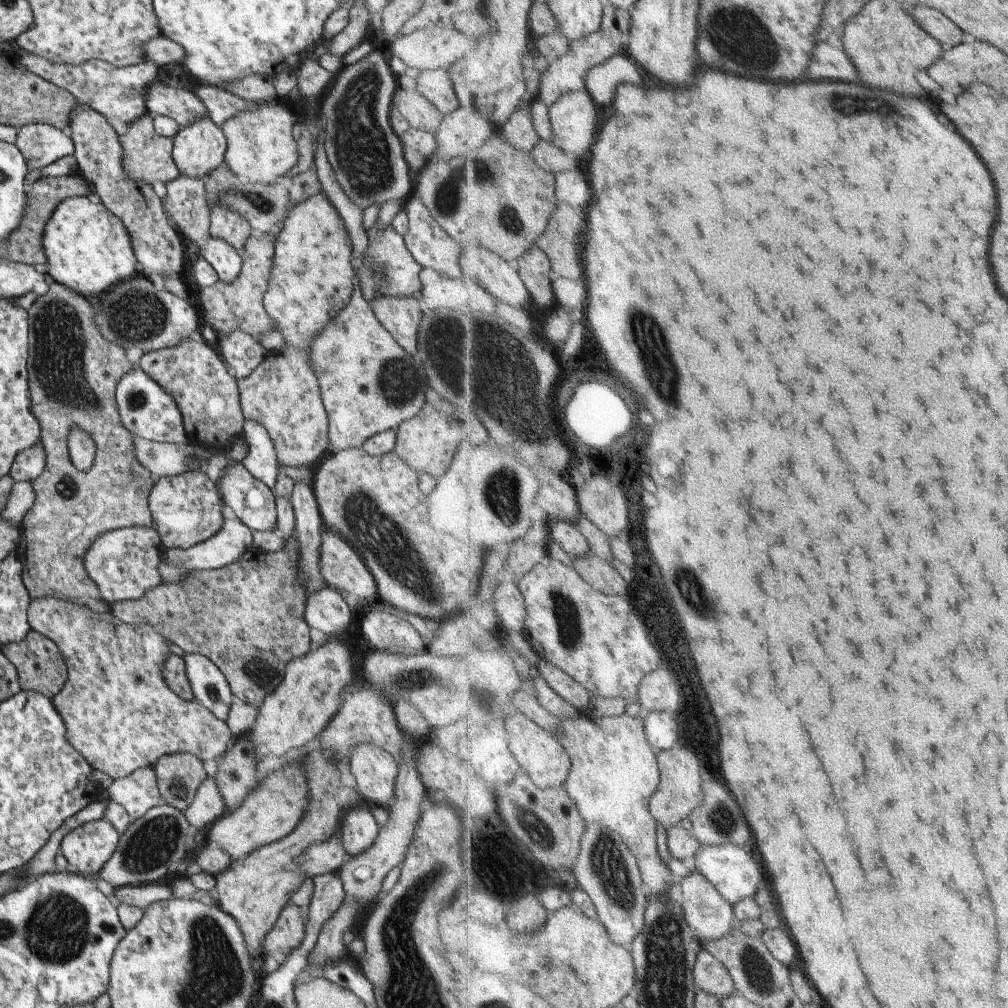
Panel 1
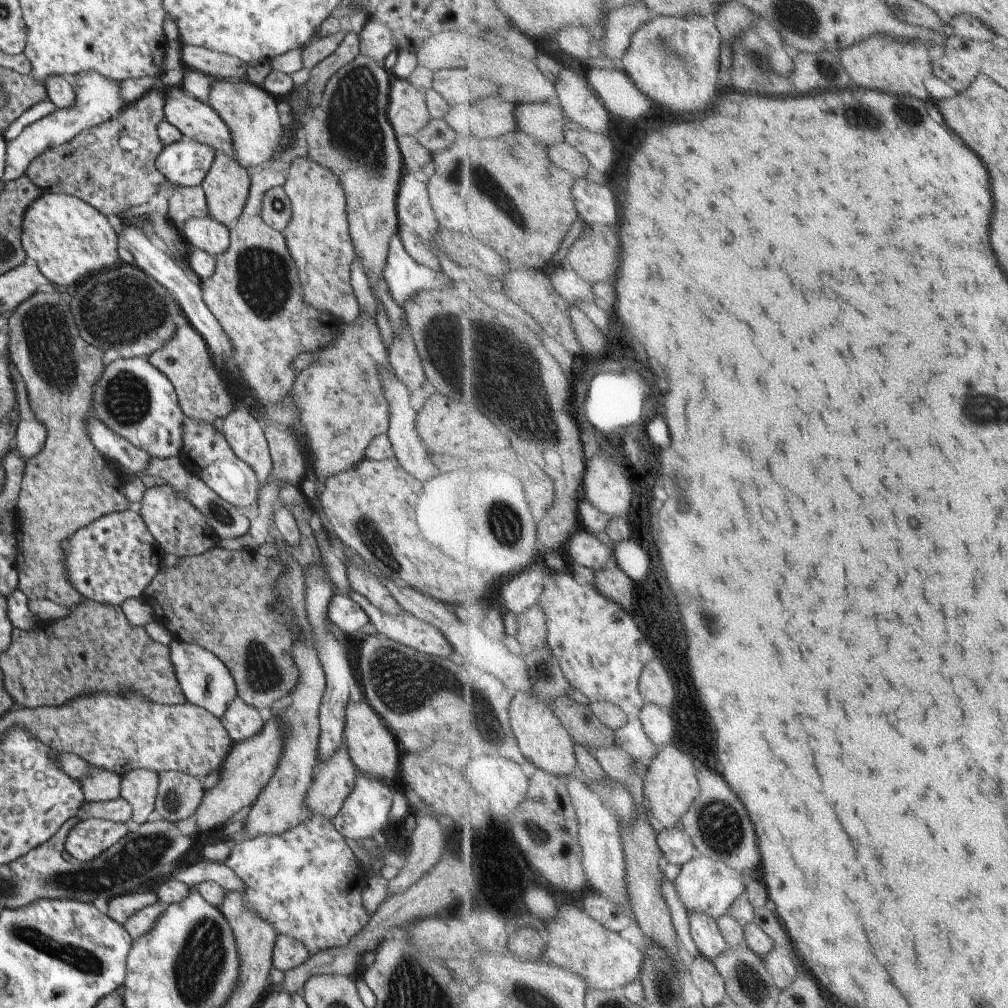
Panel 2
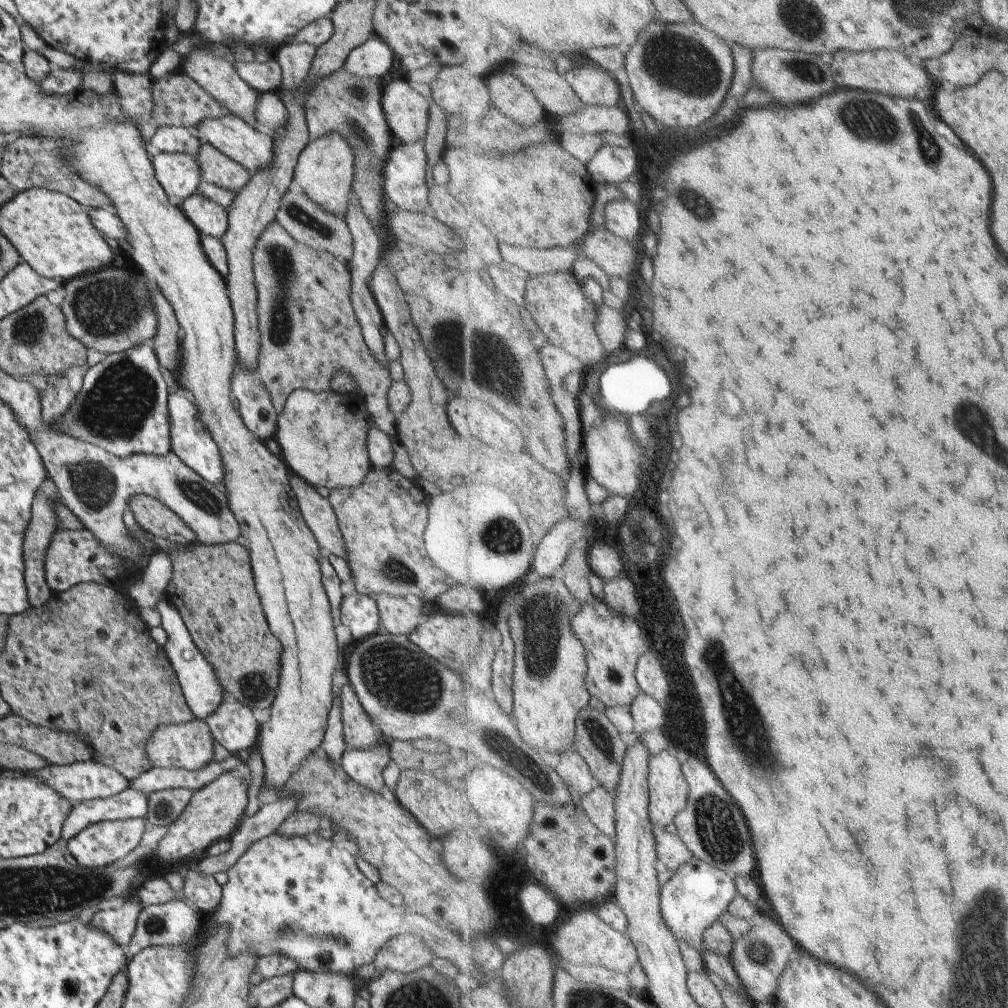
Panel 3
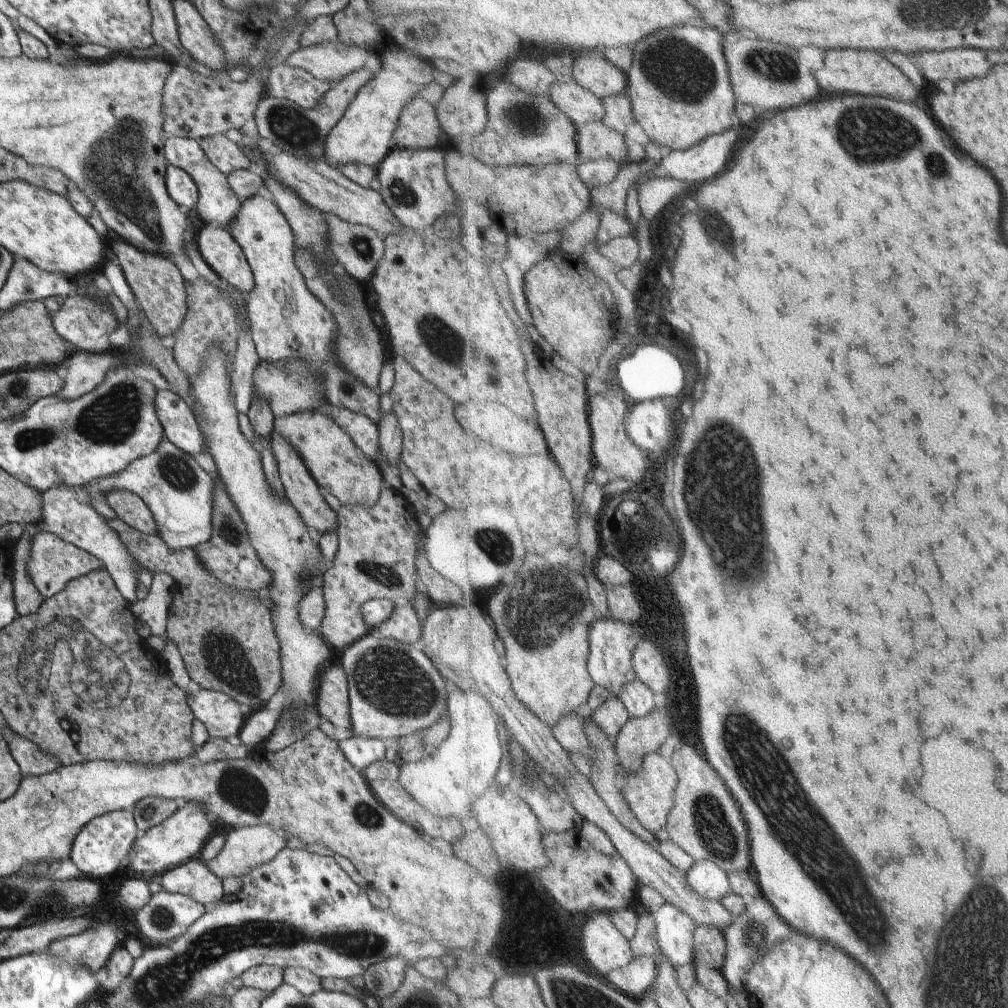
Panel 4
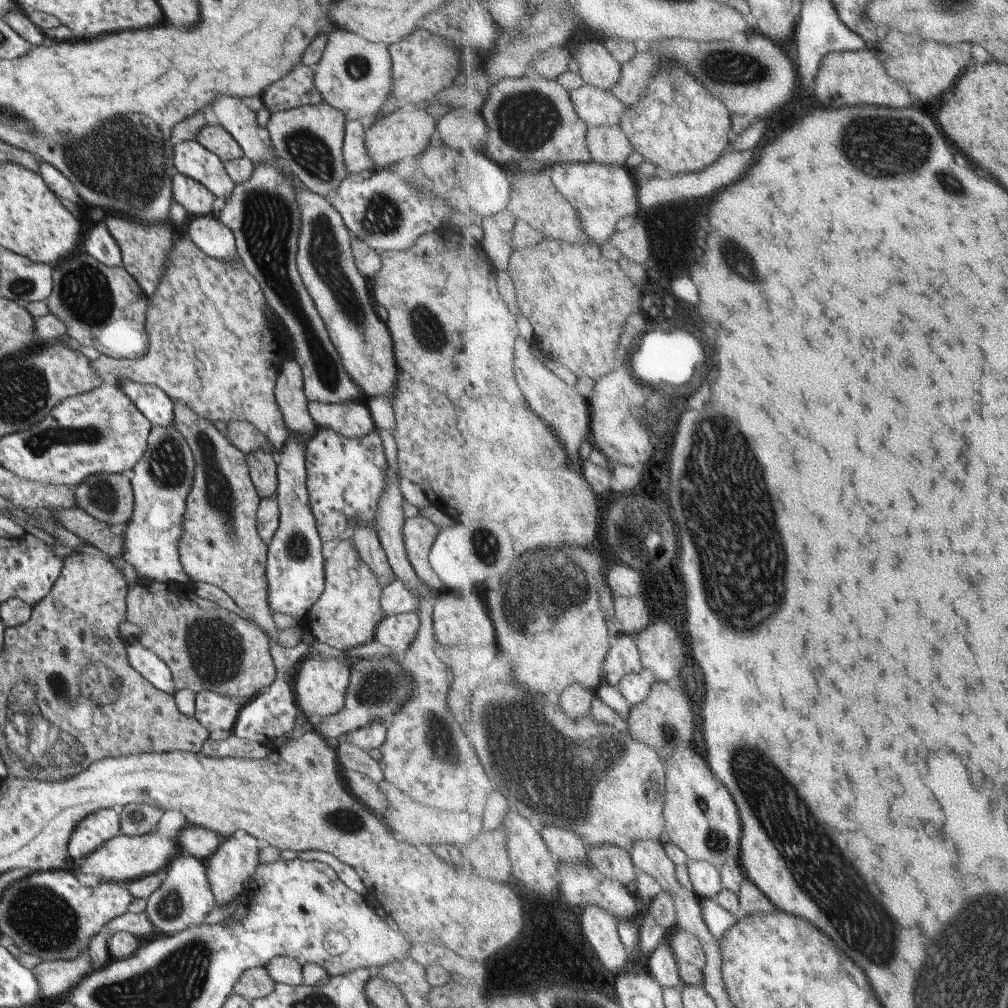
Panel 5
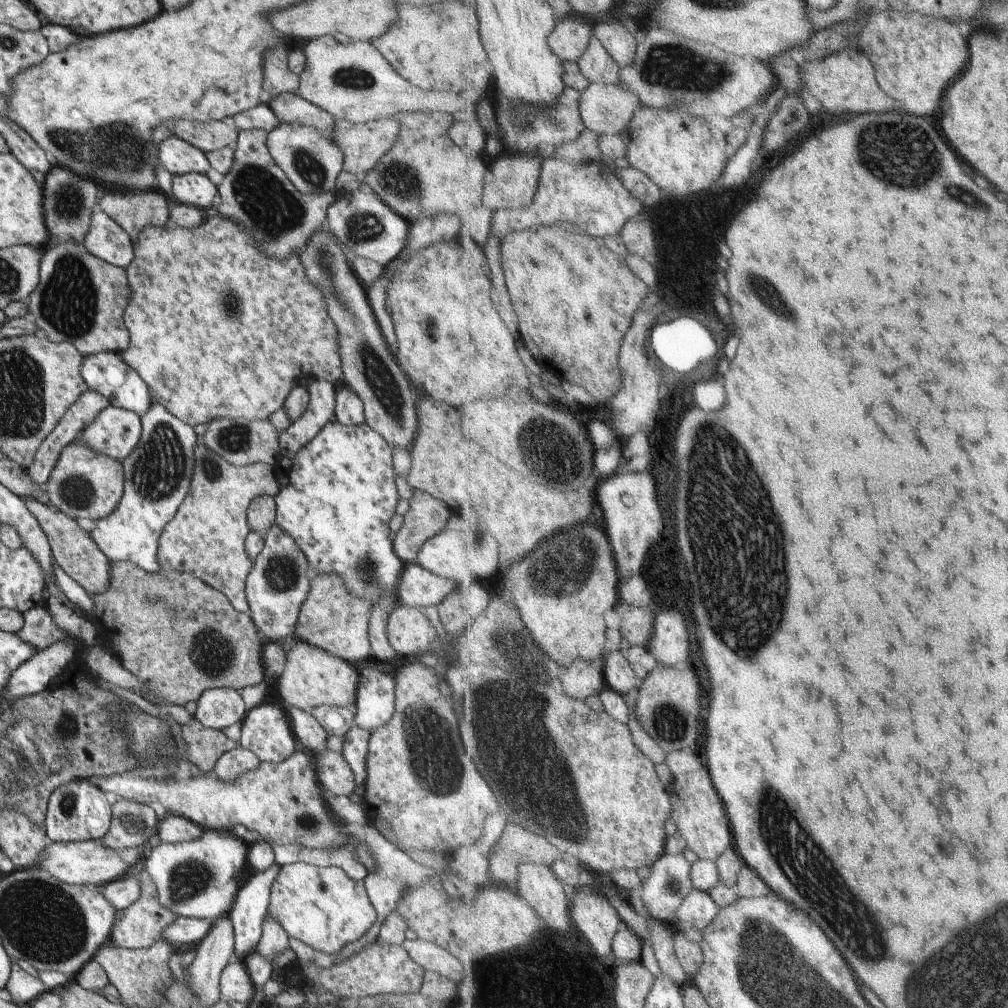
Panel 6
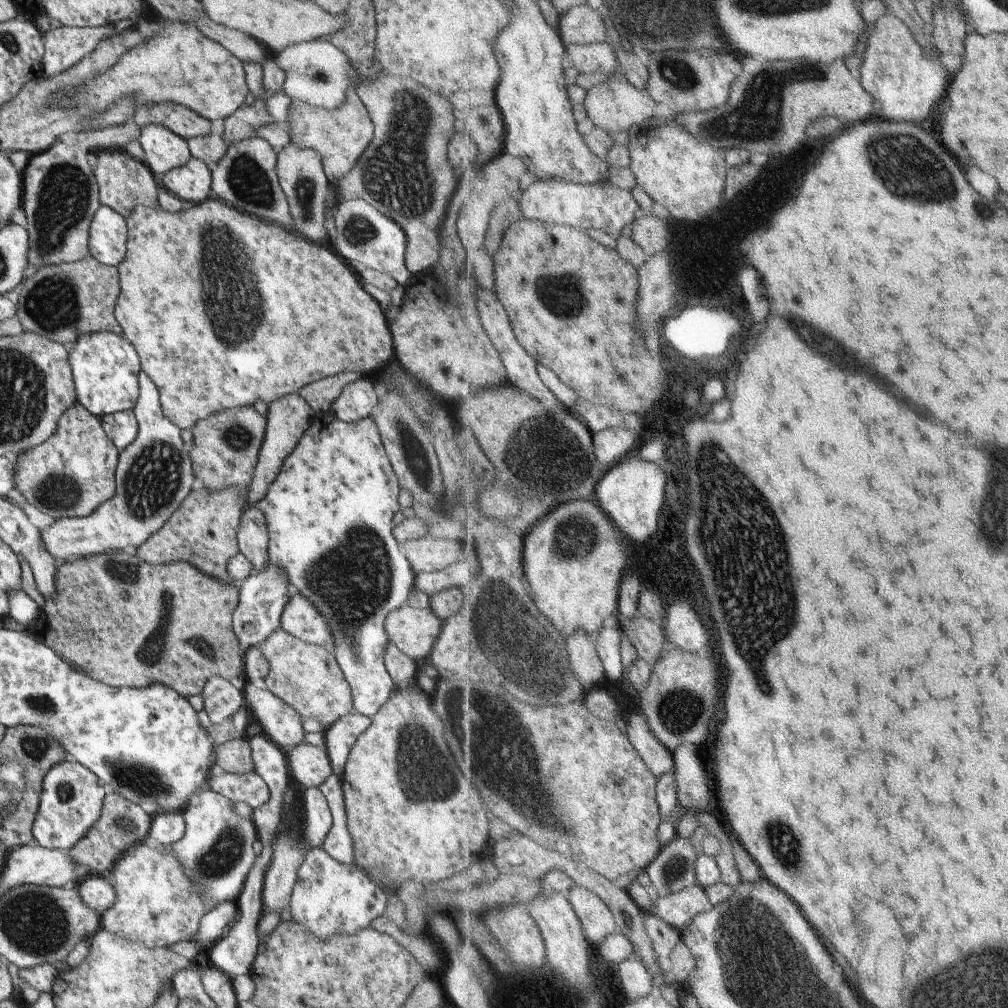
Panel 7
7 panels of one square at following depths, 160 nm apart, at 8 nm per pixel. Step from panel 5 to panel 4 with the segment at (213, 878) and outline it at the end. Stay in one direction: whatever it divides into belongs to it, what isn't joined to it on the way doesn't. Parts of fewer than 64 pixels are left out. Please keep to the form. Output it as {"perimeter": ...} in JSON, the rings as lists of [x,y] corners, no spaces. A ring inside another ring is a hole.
{"perimeter":[[[235,827],[225,836],[218,855],[208,860],[205,866],[220,882],[229,877],[241,878],[252,868],[271,860],[276,852],[285,847],[286,841],[285,831],[281,833],[280,831],[274,831],[271,827]]]}

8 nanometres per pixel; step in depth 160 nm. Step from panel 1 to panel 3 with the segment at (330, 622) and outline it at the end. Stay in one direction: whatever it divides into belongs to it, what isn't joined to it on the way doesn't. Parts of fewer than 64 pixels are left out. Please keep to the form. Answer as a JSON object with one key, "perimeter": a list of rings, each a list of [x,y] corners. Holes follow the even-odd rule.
{"perimeter":[[[344,590],[339,612],[339,622],[349,628],[352,641],[373,635],[379,626],[378,608],[373,597]]]}

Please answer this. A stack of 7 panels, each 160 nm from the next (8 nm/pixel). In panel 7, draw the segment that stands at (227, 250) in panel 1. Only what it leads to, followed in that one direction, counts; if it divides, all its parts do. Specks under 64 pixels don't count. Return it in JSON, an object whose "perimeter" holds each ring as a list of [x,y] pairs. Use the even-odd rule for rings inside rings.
{"perimeter":[[[144,124],[137,141],[145,156],[143,163],[156,177],[181,166],[191,157],[185,140],[161,125]]]}

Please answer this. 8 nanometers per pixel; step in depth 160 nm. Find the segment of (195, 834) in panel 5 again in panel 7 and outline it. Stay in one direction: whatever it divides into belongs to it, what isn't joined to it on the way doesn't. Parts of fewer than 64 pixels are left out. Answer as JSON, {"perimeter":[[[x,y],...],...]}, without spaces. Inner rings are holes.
{"perimeter":[[[165,811],[151,816],[147,834],[143,840],[151,848],[172,845],[184,835],[184,822],[179,811]]]}

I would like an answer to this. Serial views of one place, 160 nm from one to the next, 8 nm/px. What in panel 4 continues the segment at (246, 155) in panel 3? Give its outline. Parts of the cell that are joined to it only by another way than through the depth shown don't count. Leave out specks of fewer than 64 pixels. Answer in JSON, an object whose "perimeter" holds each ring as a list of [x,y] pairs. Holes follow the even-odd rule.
{"perimeter":[[[258,137],[256,141],[257,153],[262,156],[268,171],[290,186],[310,207],[315,207],[321,213],[335,215],[351,224],[368,226],[381,238],[403,230],[379,193],[370,187],[359,186],[323,160],[296,159],[295,155],[282,153],[264,138]]]}

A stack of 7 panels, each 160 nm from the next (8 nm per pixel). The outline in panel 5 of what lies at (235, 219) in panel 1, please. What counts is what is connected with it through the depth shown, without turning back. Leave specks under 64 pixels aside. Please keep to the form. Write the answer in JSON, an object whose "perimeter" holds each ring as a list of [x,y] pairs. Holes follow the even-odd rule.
{"perimeter":[[[212,120],[203,125],[196,134],[194,140],[214,154],[221,162],[239,158],[244,154],[235,139],[226,133],[221,125],[215,124]]]}

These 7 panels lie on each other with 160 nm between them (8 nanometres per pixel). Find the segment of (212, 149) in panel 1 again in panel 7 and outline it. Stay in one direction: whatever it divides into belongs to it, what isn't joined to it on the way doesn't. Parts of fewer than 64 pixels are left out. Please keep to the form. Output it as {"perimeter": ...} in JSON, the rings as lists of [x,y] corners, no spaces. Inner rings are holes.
{"perimeter":[[[189,157],[181,166],[164,172],[157,179],[158,183],[186,205],[212,197],[210,170],[202,160],[195,157]]]}

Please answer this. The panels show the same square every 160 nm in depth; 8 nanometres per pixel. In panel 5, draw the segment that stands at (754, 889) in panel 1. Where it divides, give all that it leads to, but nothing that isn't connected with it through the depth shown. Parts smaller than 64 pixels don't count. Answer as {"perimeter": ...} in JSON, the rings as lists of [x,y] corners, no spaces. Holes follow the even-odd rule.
{"perimeter":[[[690,861],[687,869],[697,897],[715,898],[724,889],[721,870],[714,864],[707,861]],[[665,938],[656,948],[656,951],[648,960],[648,968],[654,976],[654,980],[663,988],[684,988],[685,984],[683,984],[681,976],[679,976],[678,961],[675,959],[675,954],[673,954],[671,946],[669,946],[669,941],[668,938]]]}

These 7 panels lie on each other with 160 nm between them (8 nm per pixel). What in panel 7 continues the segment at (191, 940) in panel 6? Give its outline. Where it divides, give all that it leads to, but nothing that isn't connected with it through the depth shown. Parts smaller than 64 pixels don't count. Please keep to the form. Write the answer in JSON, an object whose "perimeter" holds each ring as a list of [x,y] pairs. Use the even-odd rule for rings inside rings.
{"perimeter":[[[224,900],[206,912],[198,922],[197,932],[194,934],[193,942],[199,941],[203,946],[211,946],[221,932],[227,930],[227,924],[235,916],[236,900]]]}

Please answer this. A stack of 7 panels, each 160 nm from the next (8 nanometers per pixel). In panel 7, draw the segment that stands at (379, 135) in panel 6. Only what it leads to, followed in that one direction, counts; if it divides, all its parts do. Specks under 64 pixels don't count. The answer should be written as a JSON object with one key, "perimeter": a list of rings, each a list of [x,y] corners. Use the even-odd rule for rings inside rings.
{"perimeter":[[[347,89],[342,105],[331,110],[291,99],[286,116],[286,130],[289,142],[300,149],[311,149],[319,155],[323,174],[329,182],[341,178],[351,170],[372,137],[372,124],[367,109],[353,89]]]}

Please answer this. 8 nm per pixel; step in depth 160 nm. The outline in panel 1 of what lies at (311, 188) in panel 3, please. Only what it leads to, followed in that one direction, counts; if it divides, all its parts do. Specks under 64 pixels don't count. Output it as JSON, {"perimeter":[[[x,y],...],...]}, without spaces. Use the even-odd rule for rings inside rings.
{"perimeter":[[[321,191],[319,193],[312,194],[302,201],[299,201],[289,212],[284,220],[284,223],[280,226],[279,232],[276,234],[274,243],[274,257],[272,258],[272,267],[270,270],[270,275],[268,278],[268,285],[266,291],[264,292],[262,303],[266,313],[272,318],[274,322],[274,330],[277,331],[282,336],[282,343],[286,346],[283,349],[278,349],[277,351],[269,350],[266,357],[257,365],[257,368],[245,380],[240,382],[241,392],[240,396],[240,409],[242,415],[245,419],[256,422],[266,430],[267,436],[271,441],[274,448],[274,453],[276,456],[276,468],[277,474],[281,472],[281,467],[285,468],[307,468],[307,466],[318,467],[321,462],[324,462],[327,456],[328,440],[326,437],[327,419],[324,408],[322,407],[322,402],[320,399],[320,394],[318,391],[317,381],[314,375],[314,371],[310,367],[310,357],[308,356],[308,348],[310,347],[310,342],[316,337],[317,333],[323,327],[328,325],[328,322],[348,303],[350,299],[350,292],[352,291],[352,278],[354,277],[354,270],[351,264],[351,244],[347,231],[345,230],[345,225],[341,220],[341,217],[335,211],[335,207],[331,205],[329,199]]]}

